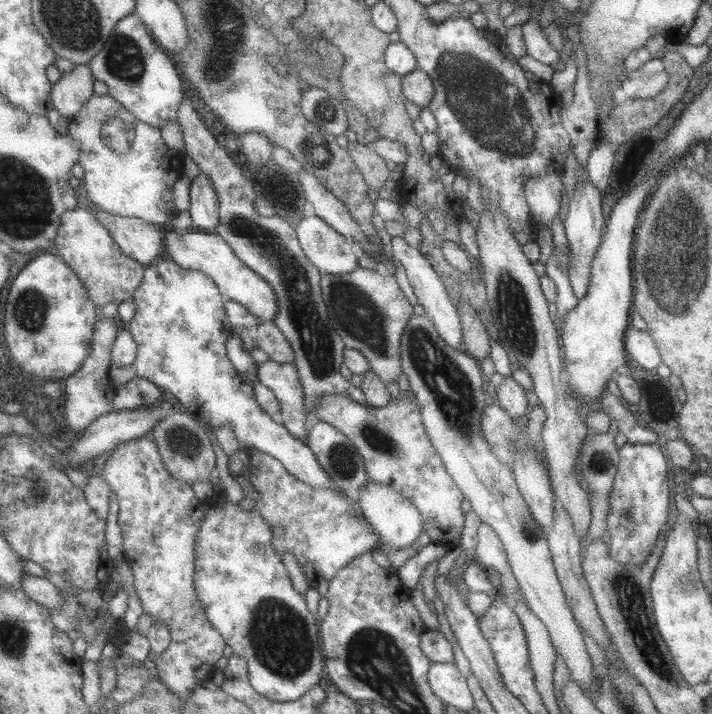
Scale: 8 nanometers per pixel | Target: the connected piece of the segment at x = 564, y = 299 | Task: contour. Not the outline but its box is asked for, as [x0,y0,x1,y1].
[545,257,579,324]

